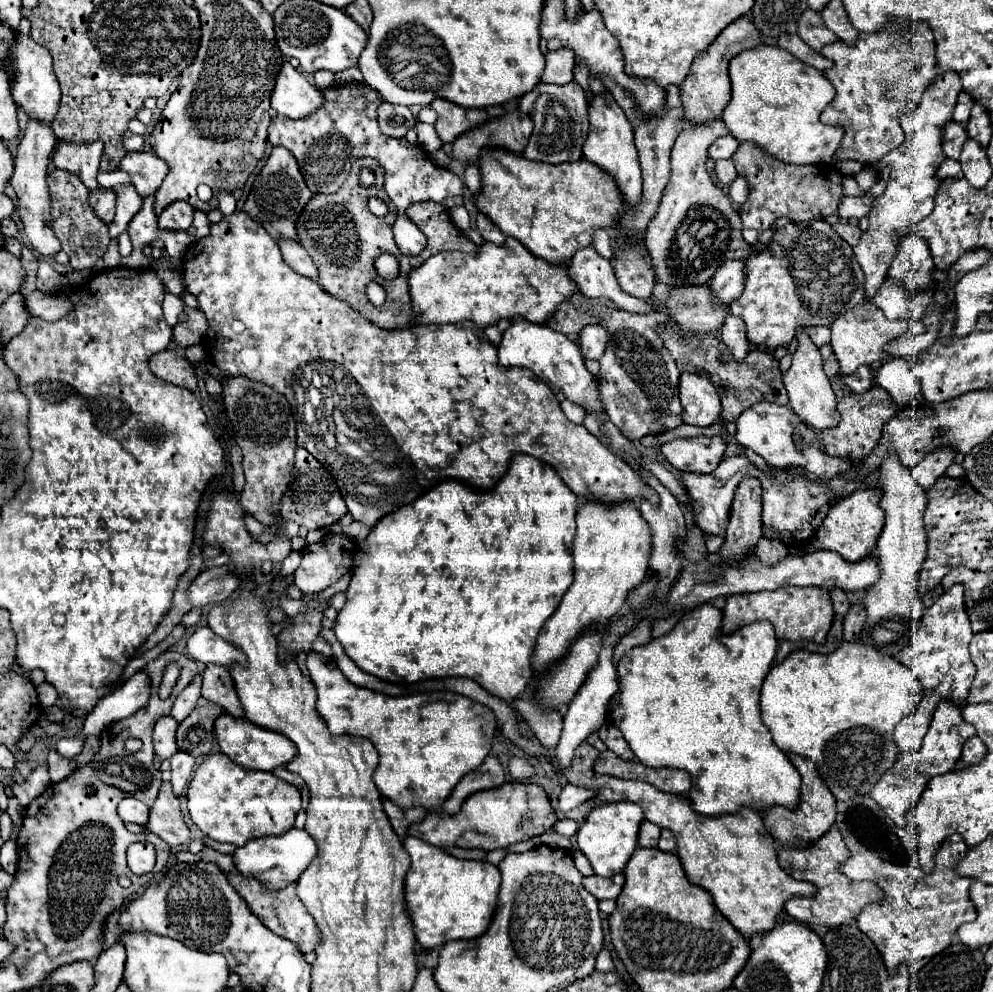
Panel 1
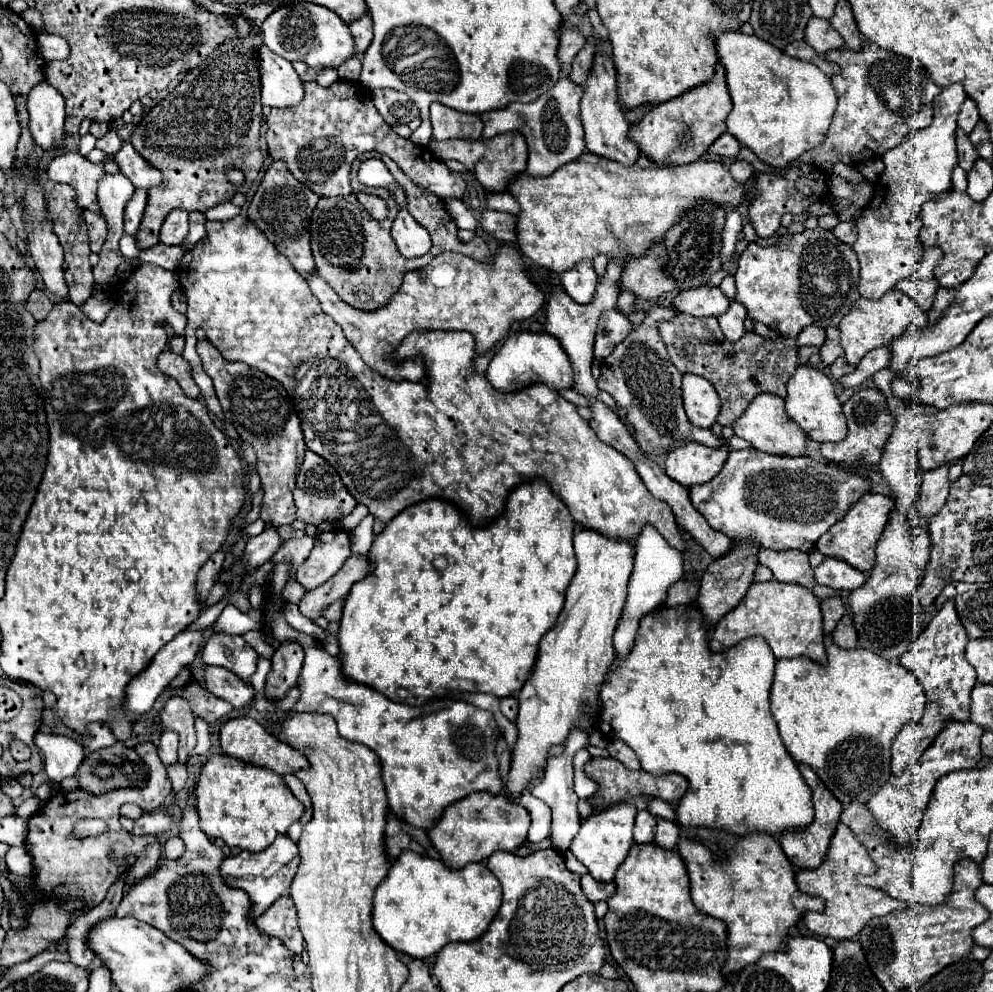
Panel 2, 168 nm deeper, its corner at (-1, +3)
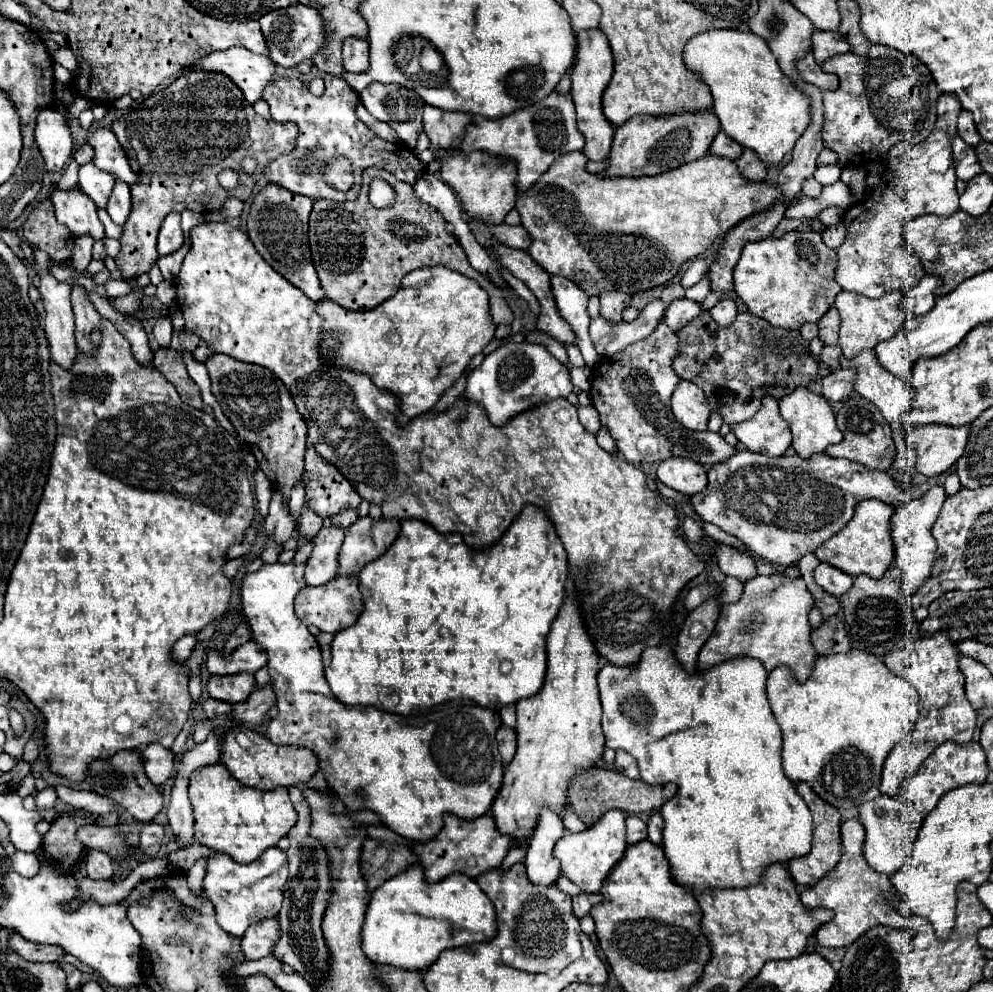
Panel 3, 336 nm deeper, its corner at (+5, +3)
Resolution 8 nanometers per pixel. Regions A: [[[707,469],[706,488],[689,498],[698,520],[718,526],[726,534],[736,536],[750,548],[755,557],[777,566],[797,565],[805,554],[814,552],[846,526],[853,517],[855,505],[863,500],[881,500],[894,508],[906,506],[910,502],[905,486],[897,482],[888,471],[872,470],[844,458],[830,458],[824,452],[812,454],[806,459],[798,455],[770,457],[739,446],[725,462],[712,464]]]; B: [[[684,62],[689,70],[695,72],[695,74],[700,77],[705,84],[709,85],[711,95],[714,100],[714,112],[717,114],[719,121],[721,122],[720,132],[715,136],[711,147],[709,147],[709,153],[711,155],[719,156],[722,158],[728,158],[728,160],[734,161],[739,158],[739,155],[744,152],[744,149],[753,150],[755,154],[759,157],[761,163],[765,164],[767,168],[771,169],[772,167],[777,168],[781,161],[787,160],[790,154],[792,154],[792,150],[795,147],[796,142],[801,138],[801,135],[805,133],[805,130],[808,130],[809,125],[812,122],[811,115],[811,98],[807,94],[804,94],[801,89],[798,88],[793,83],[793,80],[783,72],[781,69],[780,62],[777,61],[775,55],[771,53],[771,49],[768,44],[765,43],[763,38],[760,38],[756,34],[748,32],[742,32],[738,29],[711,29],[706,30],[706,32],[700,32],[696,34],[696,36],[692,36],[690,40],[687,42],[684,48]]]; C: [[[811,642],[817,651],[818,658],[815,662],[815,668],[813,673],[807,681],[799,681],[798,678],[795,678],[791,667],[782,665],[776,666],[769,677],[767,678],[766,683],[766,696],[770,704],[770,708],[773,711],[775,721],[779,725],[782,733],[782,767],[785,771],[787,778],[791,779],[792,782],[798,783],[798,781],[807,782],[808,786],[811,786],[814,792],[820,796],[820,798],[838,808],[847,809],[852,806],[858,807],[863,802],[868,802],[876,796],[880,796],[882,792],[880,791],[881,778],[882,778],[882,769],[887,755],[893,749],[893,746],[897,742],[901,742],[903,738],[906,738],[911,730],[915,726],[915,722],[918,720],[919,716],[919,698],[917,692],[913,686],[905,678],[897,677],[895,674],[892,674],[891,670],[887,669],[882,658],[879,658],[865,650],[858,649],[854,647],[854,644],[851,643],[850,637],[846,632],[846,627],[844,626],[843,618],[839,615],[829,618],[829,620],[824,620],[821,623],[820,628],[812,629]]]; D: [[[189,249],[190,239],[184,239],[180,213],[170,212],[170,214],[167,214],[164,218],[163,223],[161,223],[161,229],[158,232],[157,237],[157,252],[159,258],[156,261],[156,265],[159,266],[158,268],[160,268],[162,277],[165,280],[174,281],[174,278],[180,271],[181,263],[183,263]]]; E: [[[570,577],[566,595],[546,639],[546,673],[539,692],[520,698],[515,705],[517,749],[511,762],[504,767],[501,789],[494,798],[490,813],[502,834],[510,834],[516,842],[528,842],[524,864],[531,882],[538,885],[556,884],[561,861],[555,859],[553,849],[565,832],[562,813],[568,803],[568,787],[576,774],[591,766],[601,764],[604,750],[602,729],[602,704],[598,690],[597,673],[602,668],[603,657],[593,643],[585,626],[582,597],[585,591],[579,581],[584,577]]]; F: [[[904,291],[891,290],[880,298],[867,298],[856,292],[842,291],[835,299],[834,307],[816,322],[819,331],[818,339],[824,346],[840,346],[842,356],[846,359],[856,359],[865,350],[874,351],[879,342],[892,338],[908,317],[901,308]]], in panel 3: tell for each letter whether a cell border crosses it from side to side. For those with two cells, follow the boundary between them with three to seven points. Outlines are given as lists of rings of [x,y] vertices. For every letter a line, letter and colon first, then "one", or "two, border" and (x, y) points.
A: one
B: two, border (720, 131), (732, 137), (743, 149)
C: two, border (853, 647), (845, 652), (818, 655)
D: two, border (184, 239), (183, 243), (175, 251), (159, 256)
E: two, border (561, 815), (545, 804), (538, 811), (537, 820), (527, 840)
F: two, border (834, 307), (840, 318), (837, 335), (838, 344)

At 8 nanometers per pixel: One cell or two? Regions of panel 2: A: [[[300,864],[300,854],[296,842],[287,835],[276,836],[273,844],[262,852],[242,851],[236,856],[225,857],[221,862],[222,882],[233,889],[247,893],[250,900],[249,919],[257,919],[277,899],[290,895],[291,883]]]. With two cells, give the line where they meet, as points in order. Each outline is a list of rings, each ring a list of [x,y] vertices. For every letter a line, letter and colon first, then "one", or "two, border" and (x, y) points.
A: one

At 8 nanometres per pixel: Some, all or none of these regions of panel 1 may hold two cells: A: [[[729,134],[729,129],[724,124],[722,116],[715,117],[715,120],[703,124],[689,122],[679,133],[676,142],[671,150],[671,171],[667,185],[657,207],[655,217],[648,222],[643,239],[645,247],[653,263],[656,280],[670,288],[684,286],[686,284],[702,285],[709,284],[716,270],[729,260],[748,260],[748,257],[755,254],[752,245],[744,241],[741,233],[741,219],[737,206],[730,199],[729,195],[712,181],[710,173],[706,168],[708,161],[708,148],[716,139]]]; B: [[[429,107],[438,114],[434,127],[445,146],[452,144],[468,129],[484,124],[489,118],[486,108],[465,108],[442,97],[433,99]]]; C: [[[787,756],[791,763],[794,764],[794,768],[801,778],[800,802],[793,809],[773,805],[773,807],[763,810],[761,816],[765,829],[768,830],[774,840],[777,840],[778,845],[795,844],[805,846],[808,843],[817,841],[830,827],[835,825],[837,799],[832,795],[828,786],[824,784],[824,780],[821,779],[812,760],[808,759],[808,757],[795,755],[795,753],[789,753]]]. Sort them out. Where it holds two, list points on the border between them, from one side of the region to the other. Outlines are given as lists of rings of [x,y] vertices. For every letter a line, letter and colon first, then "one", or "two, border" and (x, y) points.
A: one
B: one
C: one

